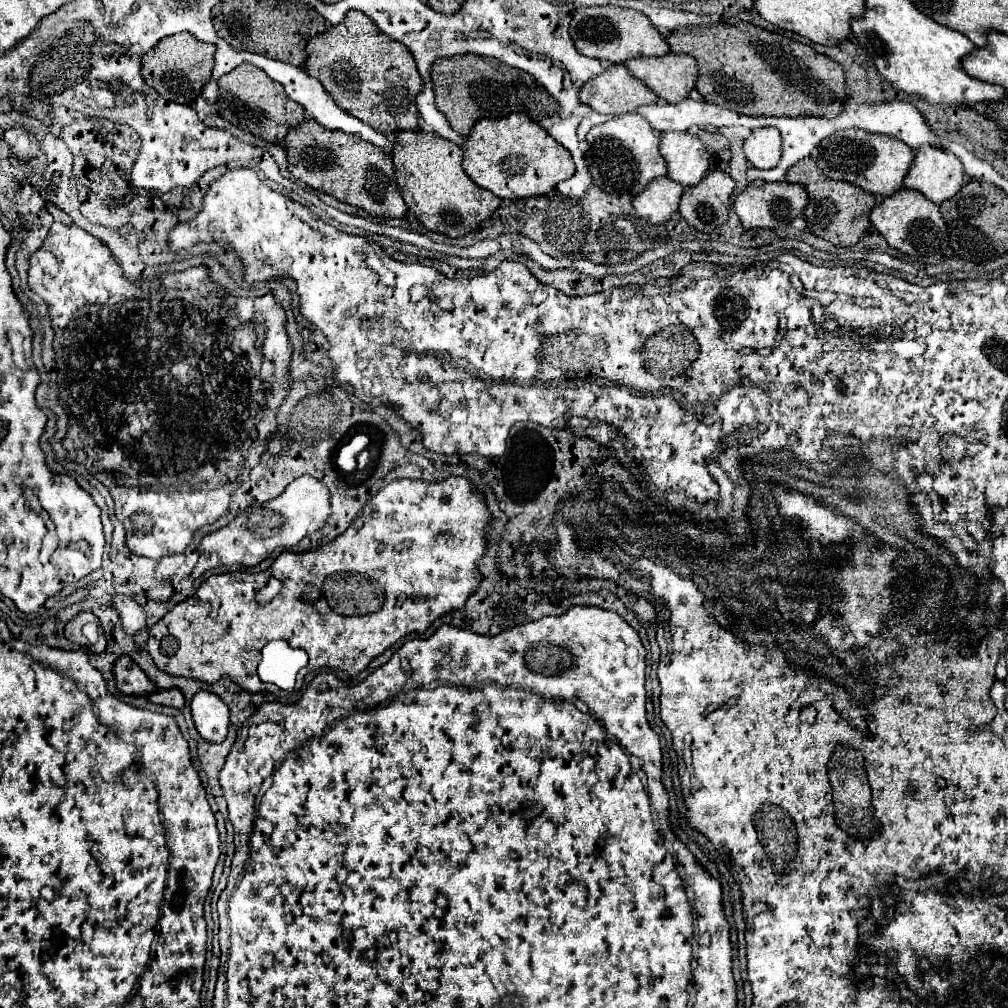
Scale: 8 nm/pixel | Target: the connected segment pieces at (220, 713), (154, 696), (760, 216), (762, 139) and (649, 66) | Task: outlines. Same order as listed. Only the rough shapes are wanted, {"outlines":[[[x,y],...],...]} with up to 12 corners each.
{"outlines":[[[200,690],[192,718],[208,742],[224,742],[230,726],[220,696]],[[178,688],[156,690],[148,696],[154,704],[184,706]],[[754,180],[734,210],[746,230],[800,216],[800,184]],[[756,128],[744,142],[756,168],[774,168],[780,160],[780,132]],[[688,54],[624,62],[666,102],[684,100],[698,64]]]}

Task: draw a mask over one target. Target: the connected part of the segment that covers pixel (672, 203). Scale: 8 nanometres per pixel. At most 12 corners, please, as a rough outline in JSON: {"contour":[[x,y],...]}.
{"contour":[[664,176],[632,204],[640,218],[664,224],[678,212],[684,188]]}

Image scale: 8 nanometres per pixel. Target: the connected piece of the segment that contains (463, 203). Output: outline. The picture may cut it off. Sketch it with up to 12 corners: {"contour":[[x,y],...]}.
{"contour":[[398,132],[406,206],[430,232],[472,234],[502,204],[462,168],[462,148]]}

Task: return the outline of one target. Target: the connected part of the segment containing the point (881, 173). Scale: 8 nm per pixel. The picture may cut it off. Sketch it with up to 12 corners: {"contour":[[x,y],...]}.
{"contour":[[842,130],[820,144],[832,180],[890,196],[916,152],[902,140]]}

